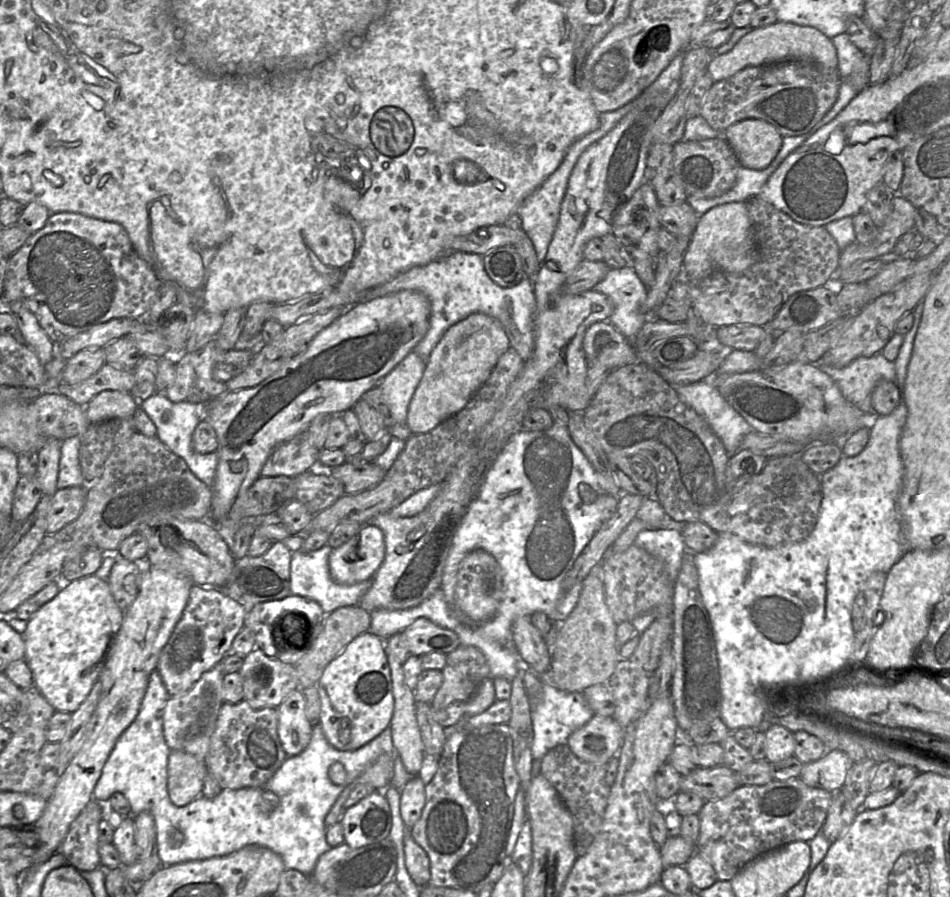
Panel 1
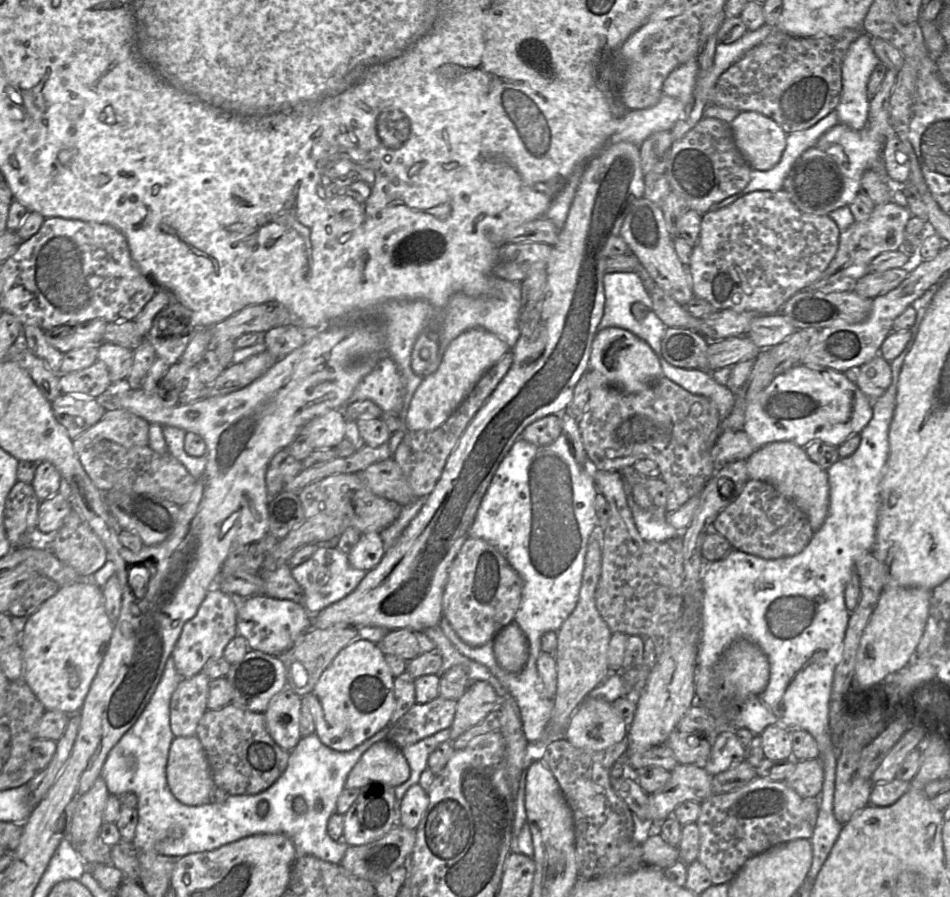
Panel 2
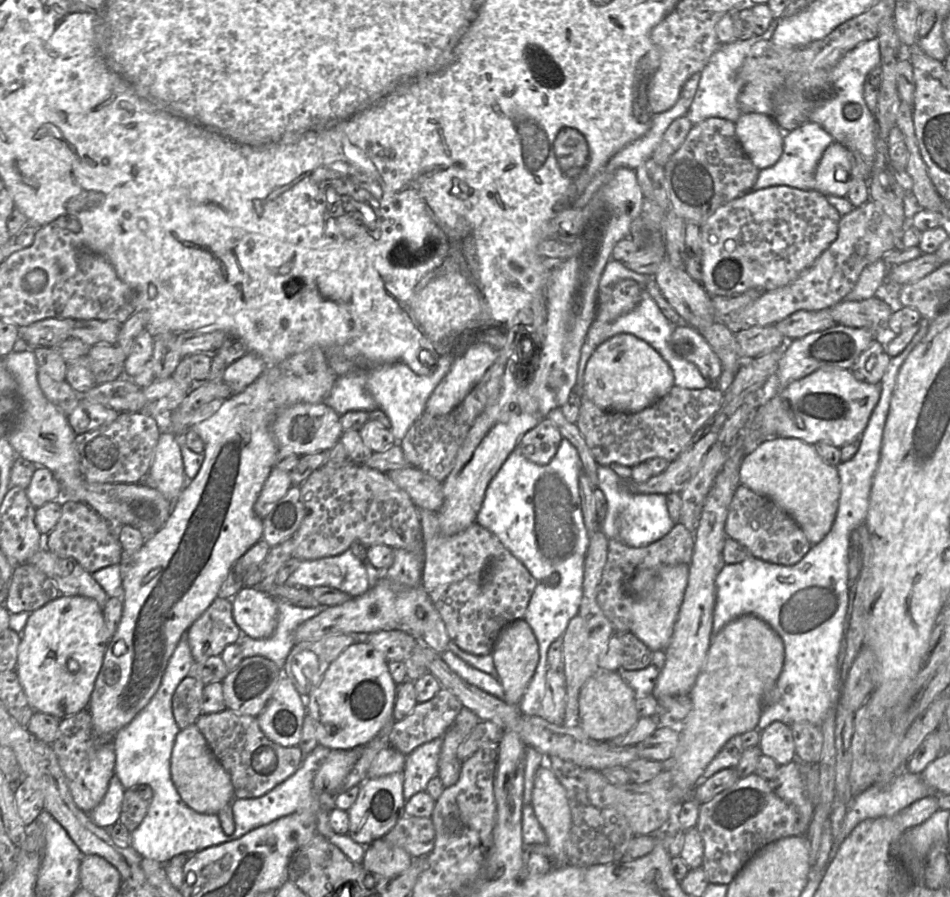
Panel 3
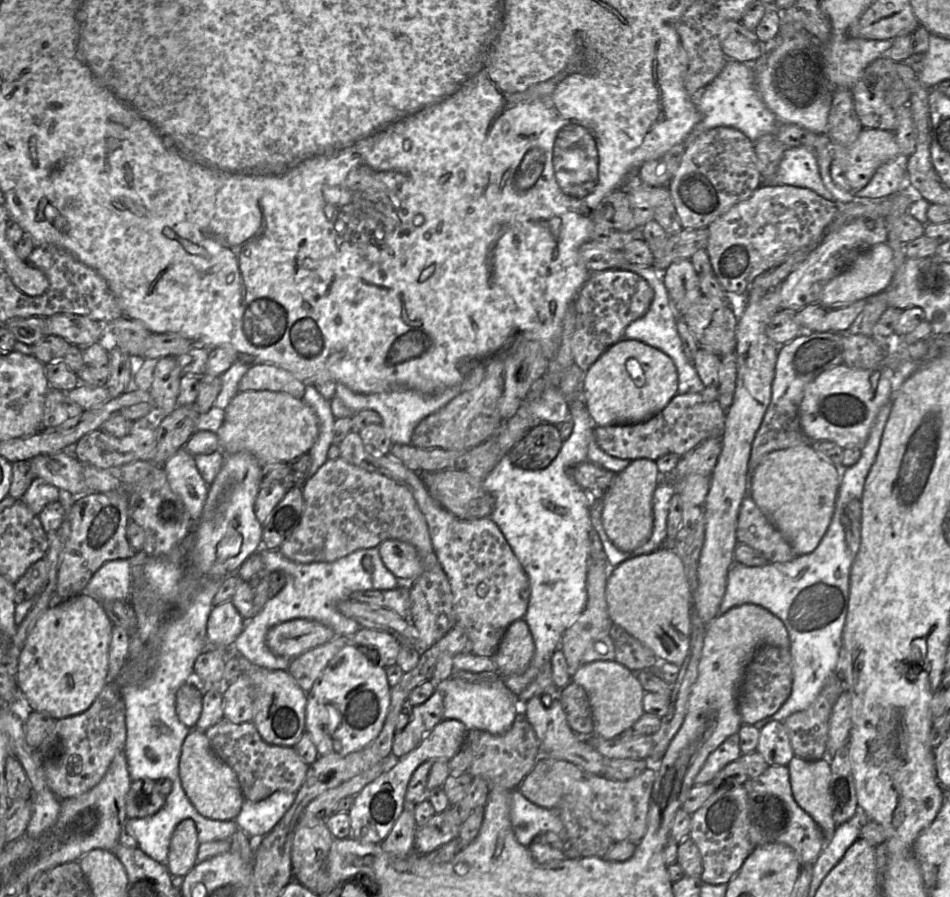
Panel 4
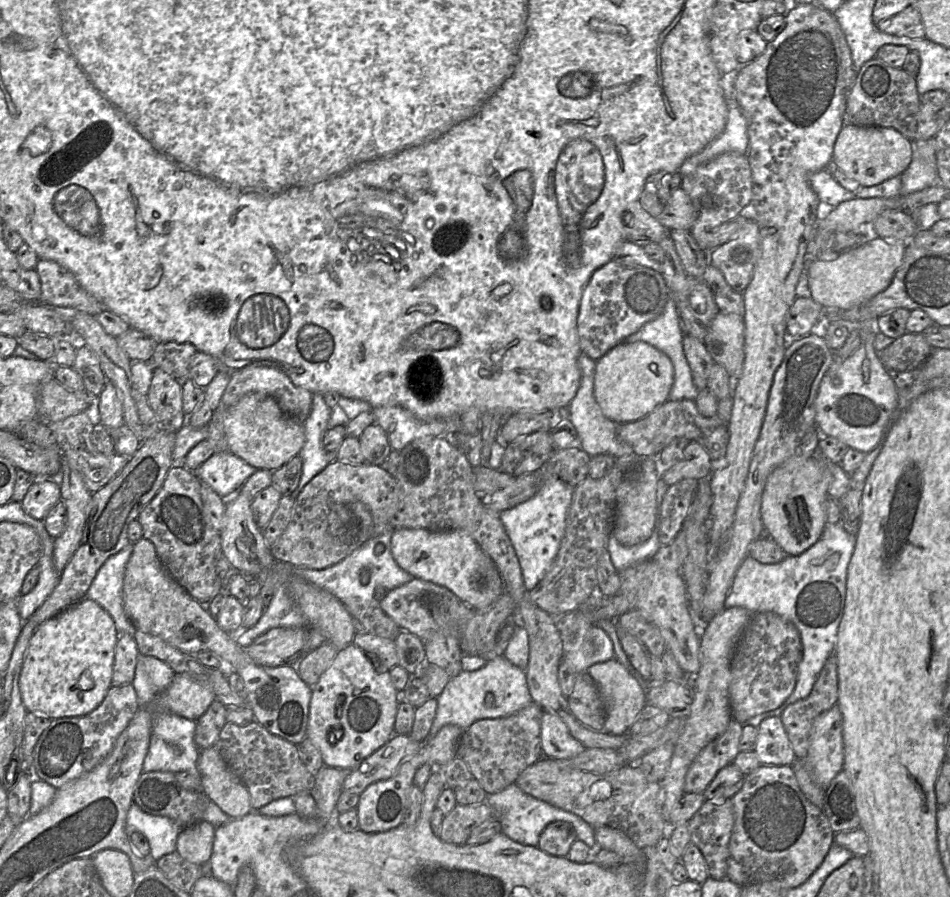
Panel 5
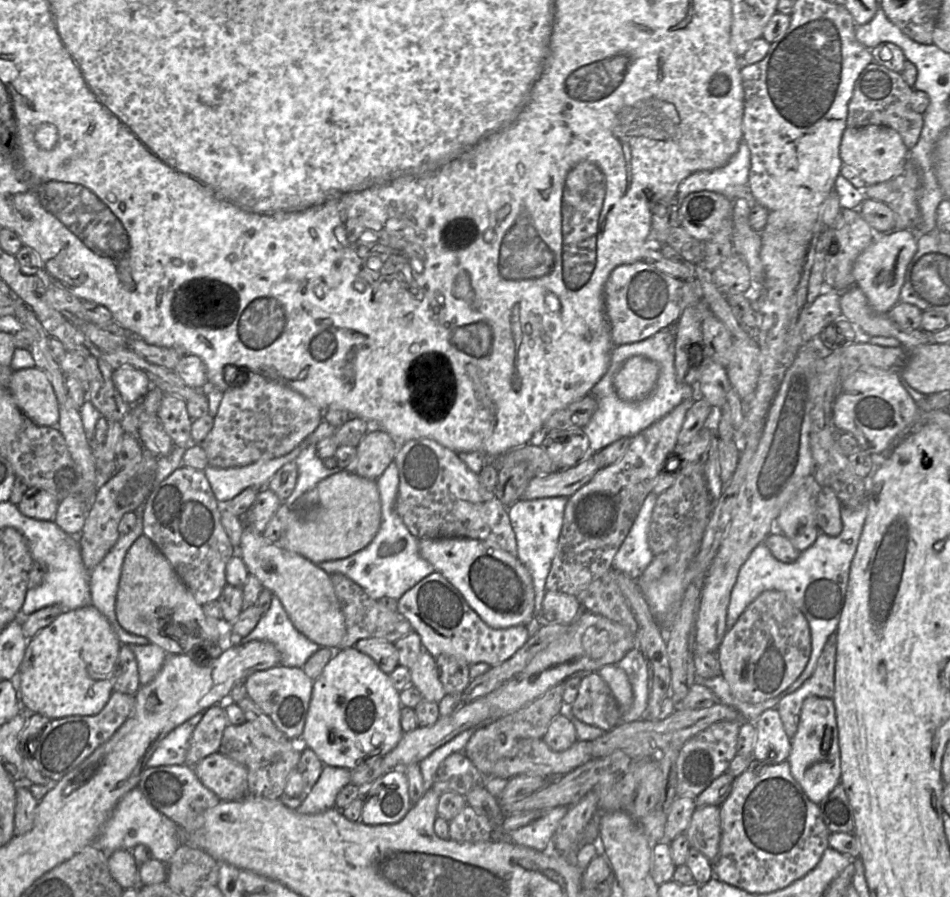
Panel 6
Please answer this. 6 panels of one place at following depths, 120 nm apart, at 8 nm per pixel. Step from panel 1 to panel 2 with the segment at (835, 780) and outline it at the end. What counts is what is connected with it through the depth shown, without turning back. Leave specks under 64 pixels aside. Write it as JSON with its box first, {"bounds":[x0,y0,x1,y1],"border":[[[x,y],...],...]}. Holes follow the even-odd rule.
{"bounds":[784,758,824,797],"border":[[[819,758],[799,760],[784,780],[801,797],[819,797],[824,781],[824,769]]]}

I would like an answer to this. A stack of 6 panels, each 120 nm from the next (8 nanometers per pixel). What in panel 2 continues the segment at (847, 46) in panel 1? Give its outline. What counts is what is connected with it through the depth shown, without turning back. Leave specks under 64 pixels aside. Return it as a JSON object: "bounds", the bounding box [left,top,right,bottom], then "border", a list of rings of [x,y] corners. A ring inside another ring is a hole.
{"bounds":[835,33,879,130],"border":[[[862,33],[850,45],[842,62],[842,93],[835,108],[839,123],[855,130],[867,124],[870,100],[867,84],[879,62],[870,44],[870,36]]]}

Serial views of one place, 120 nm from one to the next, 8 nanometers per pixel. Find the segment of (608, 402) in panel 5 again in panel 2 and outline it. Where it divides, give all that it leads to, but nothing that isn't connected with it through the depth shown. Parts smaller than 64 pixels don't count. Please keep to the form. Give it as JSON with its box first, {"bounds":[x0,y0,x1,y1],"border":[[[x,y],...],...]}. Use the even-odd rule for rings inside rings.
{"bounds":[589,327,663,393],"border":[[[619,327],[598,330],[592,342],[589,369],[600,373],[609,385],[628,393],[643,391],[652,381],[663,376],[660,362],[652,348],[633,333]]]}

